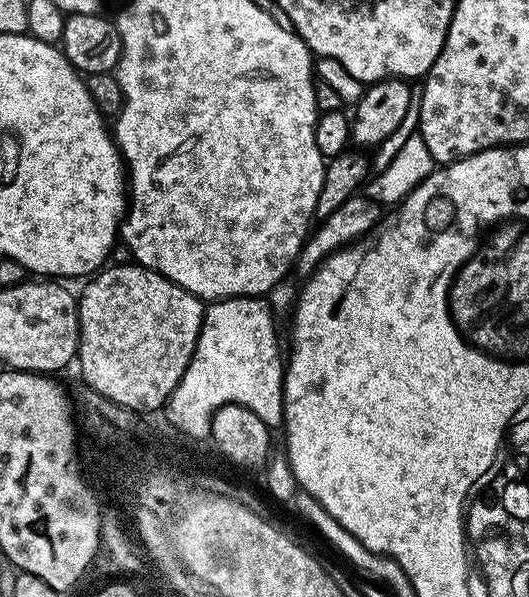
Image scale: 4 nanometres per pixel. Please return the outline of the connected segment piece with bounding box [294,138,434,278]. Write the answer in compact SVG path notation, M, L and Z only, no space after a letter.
M413 138L409 144L404 144L396 152L396 157L385 166L384 172L380 172L367 181L368 196L354 194L330 218L319 221L311 229L310 235L301 248L299 257L294 265L295 271L301 272L301 277L307 278L320 267L332 253L340 248L346 248L349 244L355 244L361 238L367 237L375 229L376 225L381 223L380 204L399 205L400 201L405 200L407 196L423 182L427 176L434 171L434 161L430 150L426 150L423 140Z

